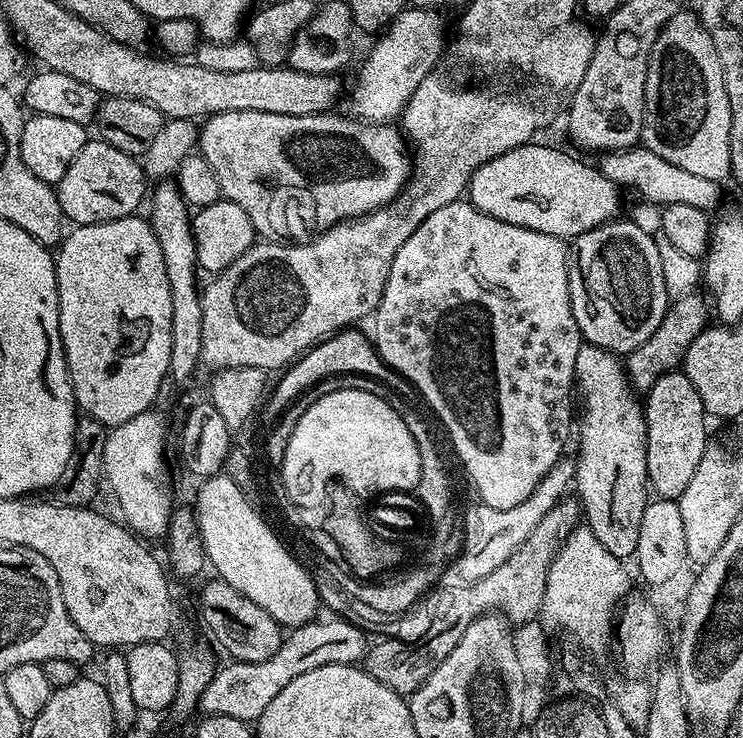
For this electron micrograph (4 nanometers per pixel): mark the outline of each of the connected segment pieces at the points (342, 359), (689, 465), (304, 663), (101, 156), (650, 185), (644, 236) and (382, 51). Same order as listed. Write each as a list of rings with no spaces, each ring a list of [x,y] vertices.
[[[356,330],[333,332],[331,336],[321,340],[319,344],[312,345],[299,359],[287,365],[279,373],[279,376],[281,375],[280,381],[277,384],[275,381],[271,385],[270,391],[262,405],[262,416],[265,416],[268,422],[275,422],[284,413],[286,406],[290,406],[290,402],[294,402],[294,398],[298,398],[298,394],[302,394],[302,390],[306,390],[310,385],[316,384],[327,376],[344,374],[370,376],[390,388],[395,389],[397,387],[398,373],[384,363],[383,358],[376,351],[375,343],[369,337],[367,340],[362,333],[352,331]]]
[[[667,372],[657,376],[652,387],[647,389],[648,401],[643,401],[644,421],[646,422],[646,470],[648,471],[648,487],[661,500],[678,501],[680,495],[690,485],[698,464],[702,461],[703,454],[710,447],[708,441],[708,424],[702,398],[698,390],[690,382],[690,378],[683,372]]]
[[[317,618],[309,624],[299,624],[283,637],[272,658],[264,662],[228,662],[225,668],[224,665],[217,667],[214,678],[210,678],[210,686],[202,690],[199,711],[204,716],[225,716],[255,722],[259,720],[262,710],[278,698],[282,686],[298,678],[298,674],[310,674],[310,670],[318,670],[318,666],[331,664],[359,665],[365,651],[363,630],[348,620]]]
[[[99,138],[89,139],[88,143],[78,150],[78,158],[70,162],[70,170],[60,179],[59,184],[55,185],[56,197],[60,203],[60,211],[65,217],[68,216],[73,221],[73,225],[81,224],[101,224],[107,220],[117,220],[123,216],[131,216],[137,211],[140,203],[145,203],[146,188],[144,192],[146,177],[141,161],[135,156],[126,154],[114,146],[110,146],[105,140]]]
[[[643,146],[625,148],[623,152],[605,152],[599,160],[601,174],[616,184],[617,188],[621,190],[629,188],[630,191],[637,192],[642,199],[656,204],[655,206],[685,204],[712,210],[720,200],[721,185],[717,181],[701,178],[699,174],[689,174],[686,170],[682,170],[682,166],[674,166],[674,162],[658,158],[658,154]]]
[[[624,219],[609,220],[608,223],[598,226],[594,230],[586,230],[586,234],[575,237],[570,244],[570,263],[568,266],[568,297],[570,298],[570,306],[572,307],[572,317],[574,318],[574,322],[578,322],[578,330],[581,337],[587,343],[599,348],[605,348],[607,352],[617,354],[627,354],[633,352],[635,348],[642,347],[650,338],[650,334],[654,334],[654,330],[658,330],[662,318],[668,313],[670,303],[670,290],[662,278],[662,258],[658,258],[656,236],[653,233],[648,233],[644,228],[639,228],[634,221]]]
[[[406,6],[379,33],[380,41],[369,50],[356,76],[356,85],[348,96],[347,111],[353,117],[373,124],[383,124],[395,121],[403,113],[414,90],[418,90],[421,82],[437,71],[436,63],[444,48],[446,52],[444,24],[440,16],[439,11],[431,8]]]

